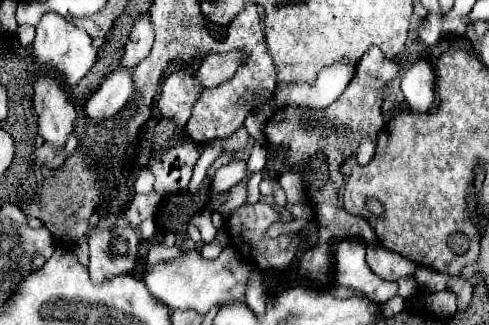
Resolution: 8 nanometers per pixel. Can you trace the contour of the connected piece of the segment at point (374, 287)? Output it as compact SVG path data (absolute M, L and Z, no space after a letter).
M343 240L335 250L335 280L347 288L361 290L371 302L383 304L397 294L397 282L387 282L371 272L365 262L361 240Z

